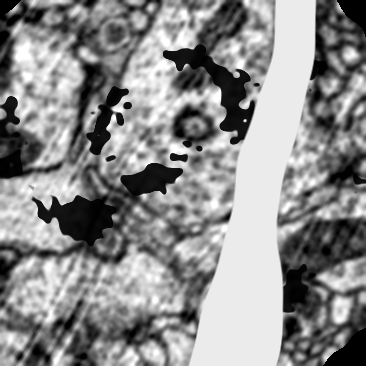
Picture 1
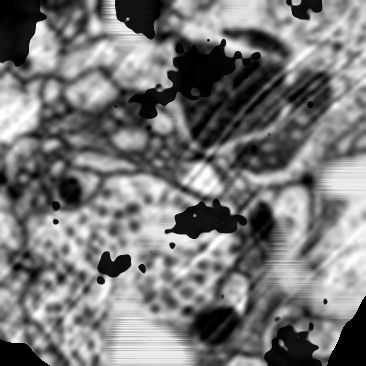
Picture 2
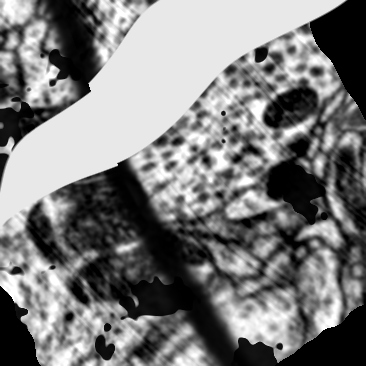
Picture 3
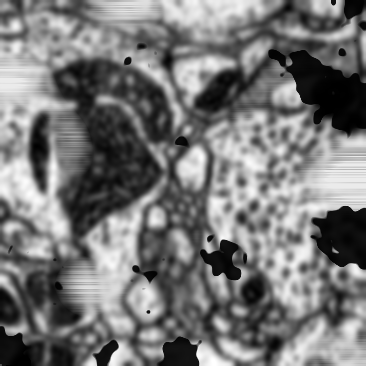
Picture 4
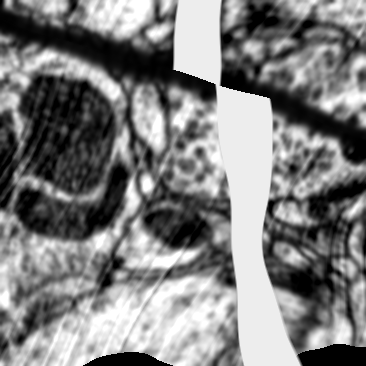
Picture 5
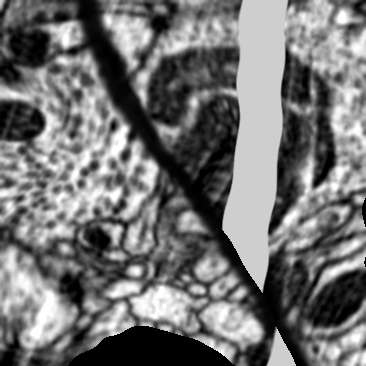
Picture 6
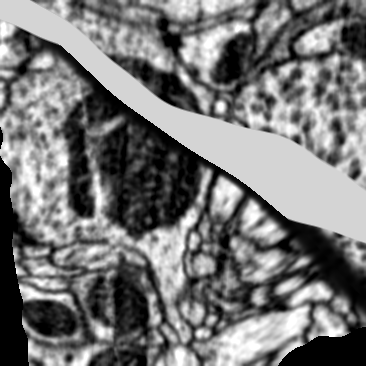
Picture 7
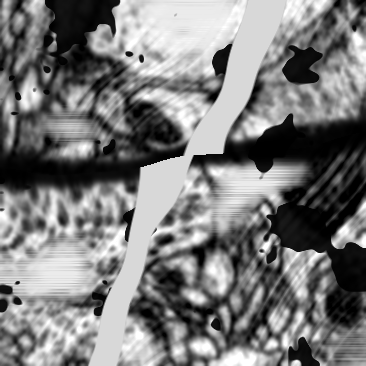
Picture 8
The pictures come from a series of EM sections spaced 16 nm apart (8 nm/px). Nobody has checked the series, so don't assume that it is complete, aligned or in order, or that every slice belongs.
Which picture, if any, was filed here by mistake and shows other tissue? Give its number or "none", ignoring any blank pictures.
1

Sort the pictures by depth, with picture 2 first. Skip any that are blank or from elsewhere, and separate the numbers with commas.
2, 4, 3, 6, 7, 8, 5

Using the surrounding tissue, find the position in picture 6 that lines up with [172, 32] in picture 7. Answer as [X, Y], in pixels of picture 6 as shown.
[160, 13]

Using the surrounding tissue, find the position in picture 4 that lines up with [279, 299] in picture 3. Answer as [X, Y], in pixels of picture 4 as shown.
[269, 6]

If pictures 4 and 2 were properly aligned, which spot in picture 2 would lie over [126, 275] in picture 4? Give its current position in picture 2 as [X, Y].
[120, 71]

